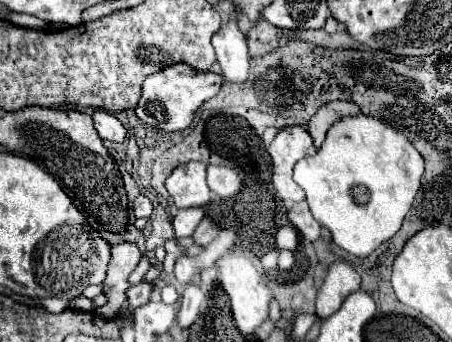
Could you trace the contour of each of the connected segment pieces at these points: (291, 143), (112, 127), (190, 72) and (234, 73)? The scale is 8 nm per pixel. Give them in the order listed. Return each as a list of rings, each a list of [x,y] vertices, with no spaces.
[[[288,127],[276,133],[272,145],[268,147],[272,157],[272,183],[278,195],[286,203],[296,203],[304,199],[304,191],[292,179],[292,167],[298,159],[306,155],[314,155],[316,149],[312,145],[312,137],[304,127]]]
[[[96,111],[92,115],[92,119],[94,119],[94,127],[96,127],[98,135],[104,141],[110,141],[110,143],[124,143],[126,141],[126,129],[124,129],[124,125],[112,113]]]
[[[176,63],[170,65],[150,77],[144,79],[142,83],[142,97],[136,107],[136,117],[150,129],[160,129],[160,131],[184,131],[190,127],[194,113],[202,103],[212,99],[222,85],[222,77],[214,73],[200,73],[192,69],[186,63]]]
[[[236,21],[224,25],[214,37],[212,45],[216,51],[216,61],[220,63],[222,77],[226,83],[244,85],[248,81],[250,57],[246,37],[240,33]]]

